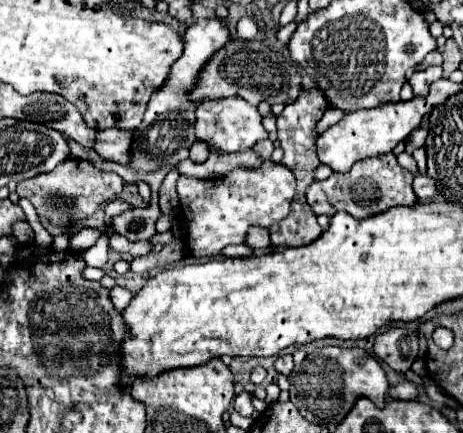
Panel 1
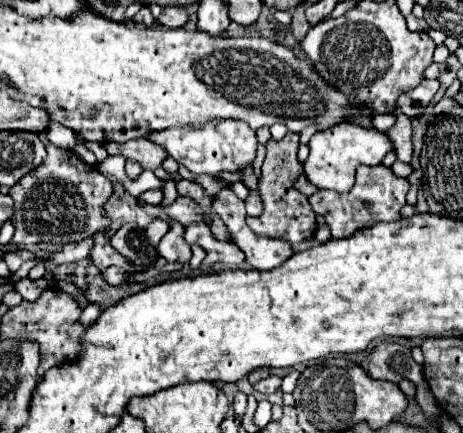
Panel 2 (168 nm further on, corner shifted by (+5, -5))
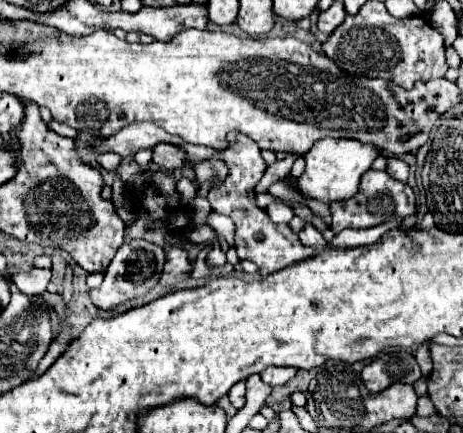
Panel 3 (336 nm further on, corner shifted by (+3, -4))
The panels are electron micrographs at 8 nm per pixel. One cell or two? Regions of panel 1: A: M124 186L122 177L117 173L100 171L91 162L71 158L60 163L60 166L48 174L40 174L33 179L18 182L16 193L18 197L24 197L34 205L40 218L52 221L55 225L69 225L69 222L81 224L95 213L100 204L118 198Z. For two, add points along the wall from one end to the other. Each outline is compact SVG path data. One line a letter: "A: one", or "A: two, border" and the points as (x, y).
A: one

